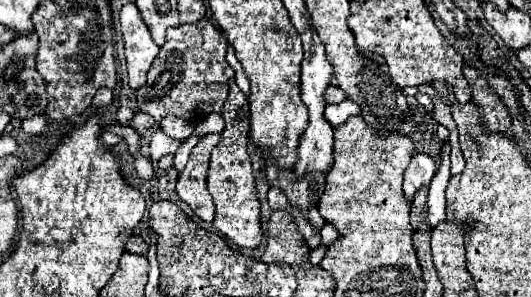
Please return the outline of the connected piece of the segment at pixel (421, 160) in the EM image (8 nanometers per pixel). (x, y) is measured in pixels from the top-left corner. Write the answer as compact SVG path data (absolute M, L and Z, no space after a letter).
M414 153L412 161L404 173L404 193L408 199L414 199L416 191L432 181L436 173L436 163L426 153Z

